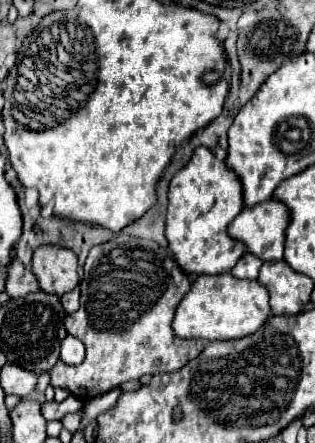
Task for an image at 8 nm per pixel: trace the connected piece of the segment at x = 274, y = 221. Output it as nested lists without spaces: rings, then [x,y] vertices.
[[[272,197],[254,207],[244,207],[242,213],[230,223],[228,235],[238,241],[244,241],[246,249],[258,255],[262,261],[278,261],[284,257],[284,241],[288,225],[290,225],[290,209],[282,201]]]

